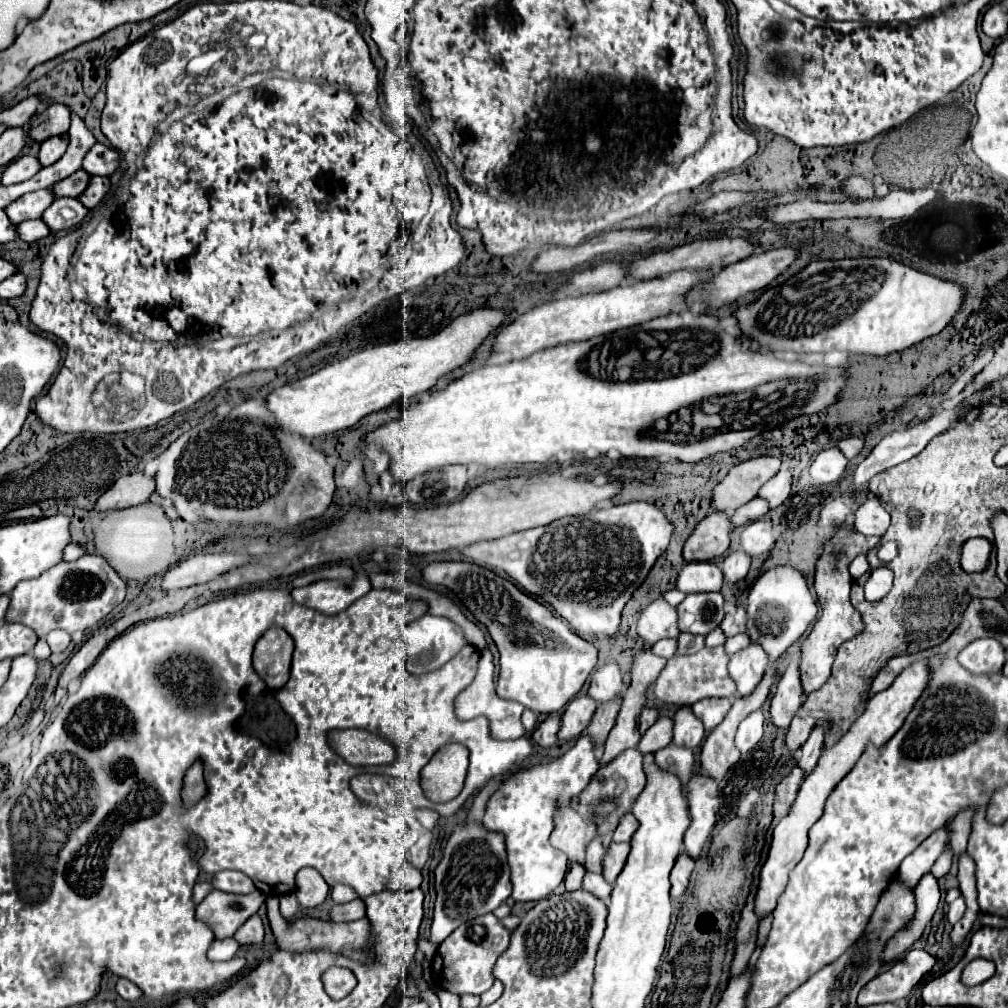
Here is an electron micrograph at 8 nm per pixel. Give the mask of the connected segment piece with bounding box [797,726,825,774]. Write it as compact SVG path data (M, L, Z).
M813 728L809 740L801 748L801 758L799 758L799 768L805 770L805 774L811 774L813 768L817 766L821 752L823 752L823 738L825 738L825 728Z

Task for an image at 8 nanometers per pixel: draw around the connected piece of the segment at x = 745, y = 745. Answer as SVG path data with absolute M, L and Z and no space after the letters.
M755 710L739 724L737 736L735 736L735 746L745 754L757 746L761 736L763 736L763 714L761 714L761 710Z

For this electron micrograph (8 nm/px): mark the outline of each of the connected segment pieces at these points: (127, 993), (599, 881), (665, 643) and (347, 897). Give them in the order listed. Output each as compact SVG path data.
M119 978L115 990L117 990L117 994L119 994L121 998L125 998L125 1000L129 1000L129 1002L141 998L141 990L139 990L133 982L129 982L129 980L125 980L125 978Z
M586 871L585 876L583 876L583 890L595 894L597 898L601 898L601 900L605 900L605 902L607 902L607 898L609 898L609 894L611 894L611 886L605 884L603 876L590 871Z
M659 640L657 644L653 644L651 652L657 654L657 656L663 656L663 658L671 658L677 650L677 640Z
M335 884L331 888L331 898L333 902L351 902L357 898L357 892L351 888L351 886L345 886L345 884Z

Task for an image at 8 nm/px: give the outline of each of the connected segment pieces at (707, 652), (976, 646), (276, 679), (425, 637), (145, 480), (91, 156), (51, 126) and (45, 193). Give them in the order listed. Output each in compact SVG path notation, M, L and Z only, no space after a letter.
M723 646L719 648L703 648L691 656L673 656L667 660L667 666L661 670L659 678L653 684L653 694L657 700L667 704L695 704L703 698L731 698L735 696L735 682L729 678L727 672L729 656L725 654Z
M991 638L973 640L957 654L957 660L971 674L995 674L1005 664L1005 648Z
M269 628L255 644L253 666L255 672L271 686L273 690L281 688L289 680L293 654L293 638L283 628Z
M423 614L421 618L413 620L407 624L407 628L403 628L403 642L406 648L406 668L415 674L427 674L433 670L439 670L441 666L445 666L463 646L467 646L469 642L463 638L463 632L457 624L453 624L447 618L439 618L439 616L431 616L431 614Z
M135 472L135 474L119 478L105 494L101 494L95 502L95 510L105 512L105 510L131 508L131 506L147 502L153 492L155 492L153 478L141 472Z
M95 144L87 156L83 158L83 170L89 172L91 176L111 176L119 166L119 152L103 146L103 144Z
M51 104L45 112L35 114L29 124L25 126L27 136L35 142L43 142L51 136L59 136L65 134L69 128L69 106L65 104Z
M35 190L31 194L23 194L15 202L11 202L5 208L5 214L9 216L11 224L19 224L19 222L31 220L31 218L41 218L43 210L53 202L53 198L55 196L51 194L51 190Z

